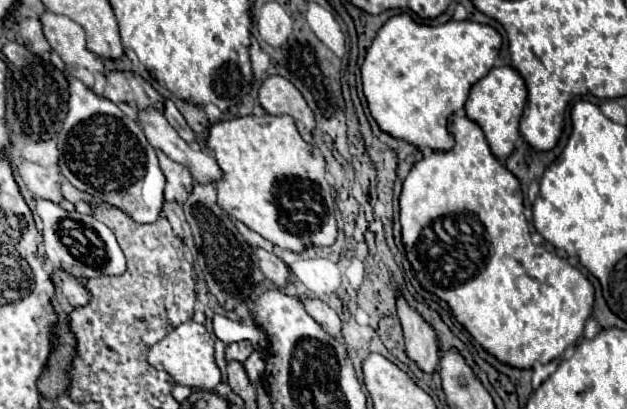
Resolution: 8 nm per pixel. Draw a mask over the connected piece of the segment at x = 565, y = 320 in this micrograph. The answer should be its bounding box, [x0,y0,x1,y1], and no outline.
[399,114,595,368]

